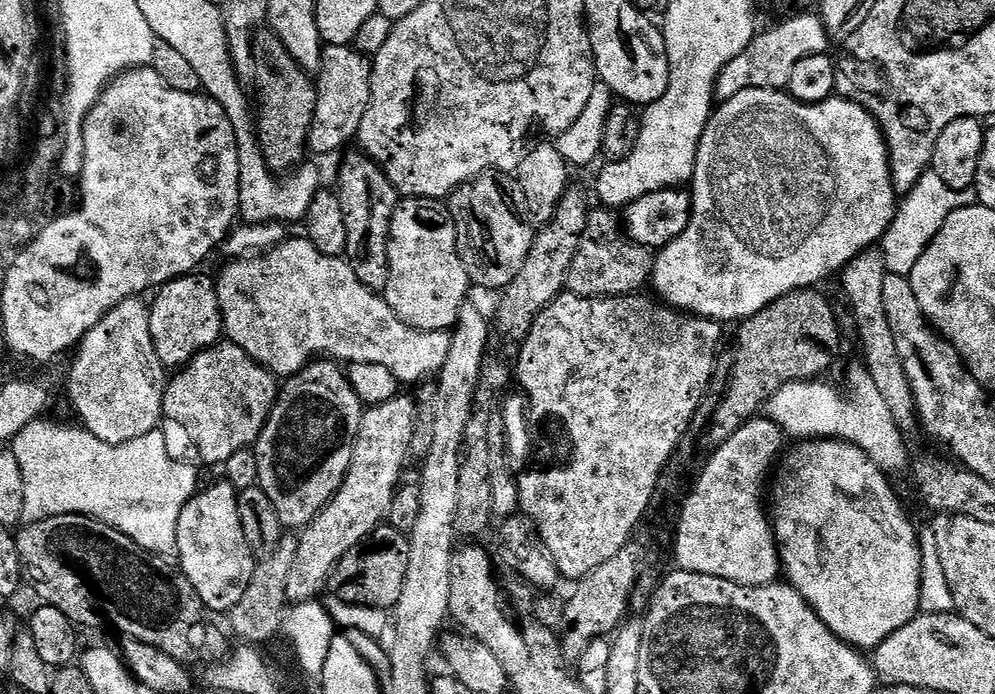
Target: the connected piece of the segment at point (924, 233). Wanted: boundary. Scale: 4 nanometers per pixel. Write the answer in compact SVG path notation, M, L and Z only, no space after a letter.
M925 172L919 182L909 191L903 202L897 207L895 218L880 239L880 249L884 258L885 269L896 276L909 277L918 258L925 252L926 246L937 236L938 230L945 225L946 218L956 208L965 208L979 201L977 188L972 185L962 190L953 190L946 186L936 172Z

